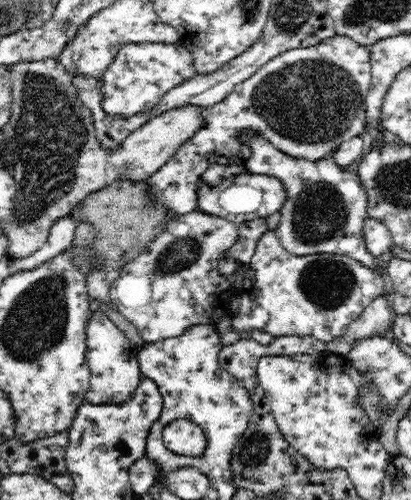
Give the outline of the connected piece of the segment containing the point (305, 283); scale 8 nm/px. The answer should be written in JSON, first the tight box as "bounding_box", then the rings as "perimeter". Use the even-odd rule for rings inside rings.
{"bounding_box":[232,229,386,344],"perimeter":[[[268,229],[260,236],[255,252],[246,265],[242,287],[235,291],[234,296],[240,298],[240,310],[232,315],[232,327],[238,333],[256,329],[272,337],[308,336],[324,344],[332,342],[343,335],[347,327],[357,320],[376,298],[385,295],[386,284],[382,281],[382,273],[340,254],[322,252],[294,256],[282,246],[275,231]]]}

